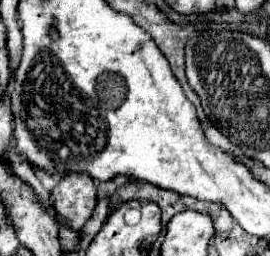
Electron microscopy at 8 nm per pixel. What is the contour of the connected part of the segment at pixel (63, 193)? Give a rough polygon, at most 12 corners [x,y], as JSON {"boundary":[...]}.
{"boundary":[[70,173],[50,195],[56,215],[80,231],[98,205],[96,181]]}

